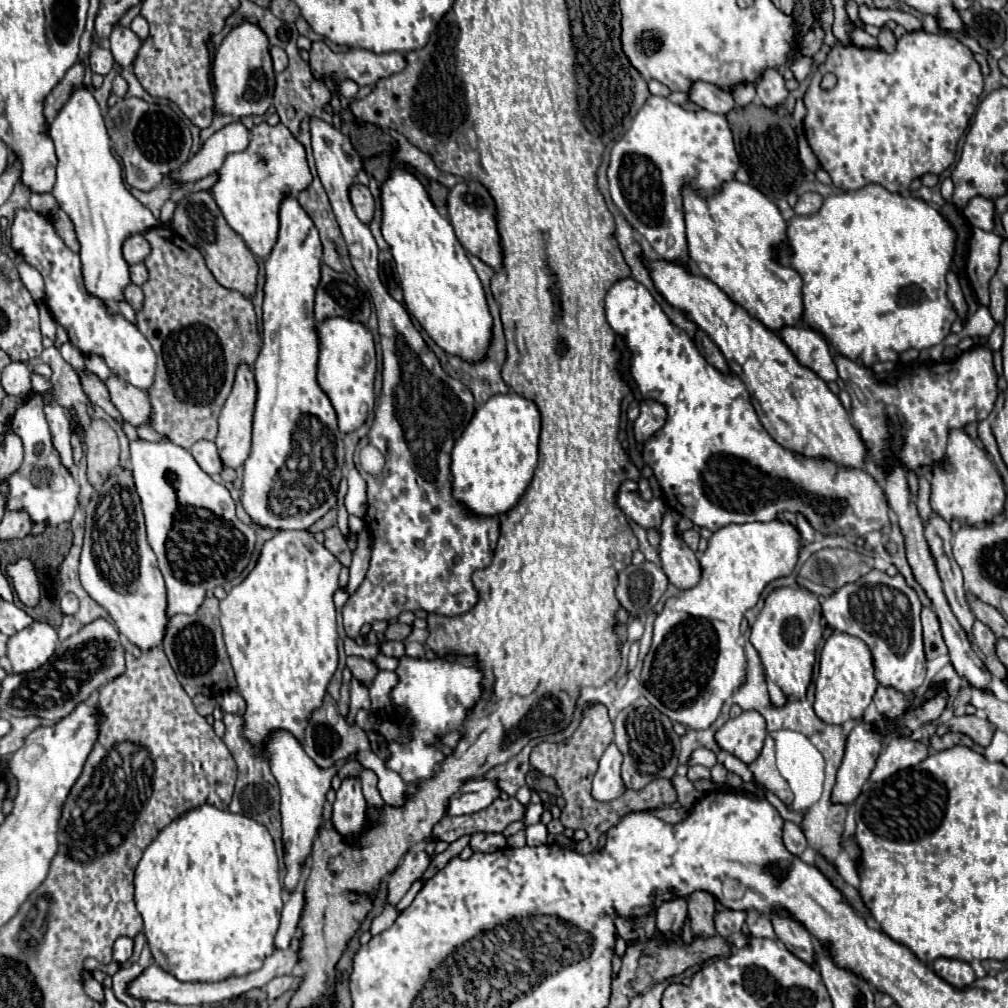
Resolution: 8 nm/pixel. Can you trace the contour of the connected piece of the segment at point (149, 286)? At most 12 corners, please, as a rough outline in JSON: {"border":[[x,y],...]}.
{"border":[[155,226],[137,328],[157,354],[149,426],[215,440],[261,340],[251,300]]}

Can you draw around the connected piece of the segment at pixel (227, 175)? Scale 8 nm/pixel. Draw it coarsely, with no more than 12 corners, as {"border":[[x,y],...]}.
{"border":[[283,126],[251,128],[213,188],[227,224],[267,258],[279,206],[313,176]]}

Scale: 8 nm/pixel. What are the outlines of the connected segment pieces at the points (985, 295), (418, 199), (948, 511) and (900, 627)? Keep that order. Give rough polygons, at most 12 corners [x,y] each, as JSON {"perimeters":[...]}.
{"perimeters":[[[975,228],[967,276],[983,306],[1003,238]],[[397,168],[383,238],[409,314],[447,354],[485,360],[493,318],[451,222]],[[949,432],[933,466],[931,508],[989,524],[1005,486],[985,452]],[[871,570],[821,604],[861,638],[875,678],[925,682],[921,602],[897,572]]]}

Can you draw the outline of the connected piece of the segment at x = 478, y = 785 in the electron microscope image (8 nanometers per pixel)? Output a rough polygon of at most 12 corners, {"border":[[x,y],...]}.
{"border":[[467,780],[449,800],[447,814],[487,808],[501,794],[495,780]]}

